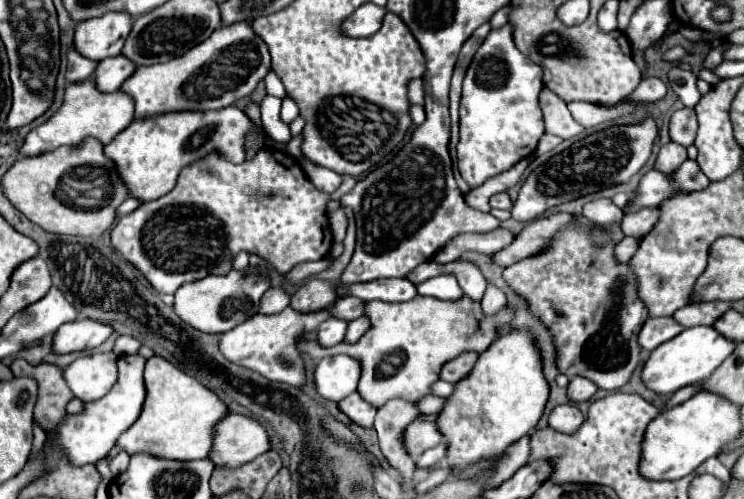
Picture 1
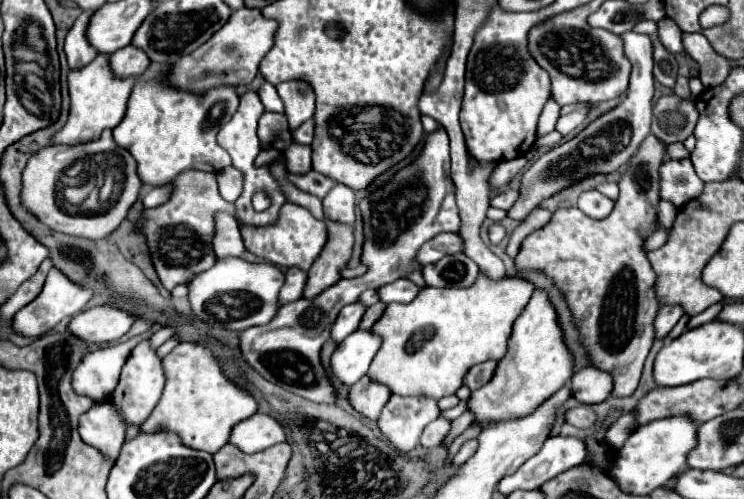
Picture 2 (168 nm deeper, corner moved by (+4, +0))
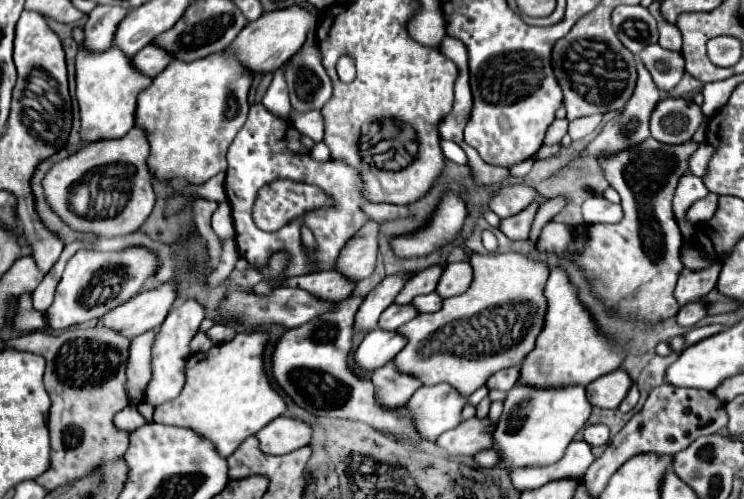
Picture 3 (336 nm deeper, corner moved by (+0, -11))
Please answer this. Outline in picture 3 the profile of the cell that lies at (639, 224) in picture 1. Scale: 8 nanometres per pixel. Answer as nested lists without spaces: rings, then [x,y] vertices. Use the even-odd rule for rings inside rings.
[[[710,193],[708,197],[704,197],[702,201],[696,201],[690,209],[688,209],[688,221],[692,223],[700,223],[700,221],[708,221],[712,219],[712,215],[716,213],[718,207],[718,197],[714,193]]]

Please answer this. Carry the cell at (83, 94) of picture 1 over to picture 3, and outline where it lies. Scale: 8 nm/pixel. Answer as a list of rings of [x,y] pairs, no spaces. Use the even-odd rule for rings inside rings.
[[[74,28],[74,39],[78,43],[78,57],[76,57],[76,97],[80,105],[80,119],[82,131],[80,137],[86,143],[100,141],[100,139],[116,139],[124,137],[134,127],[136,115],[136,99],[138,93],[144,91],[152,77],[140,73],[128,55],[124,55],[118,47],[110,47],[108,51],[92,53],[84,49],[84,31]]]

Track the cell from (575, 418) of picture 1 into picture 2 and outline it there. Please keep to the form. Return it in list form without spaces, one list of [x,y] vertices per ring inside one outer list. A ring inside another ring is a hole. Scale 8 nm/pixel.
[[[578,406],[578,408],[568,408],[564,414],[566,422],[576,426],[576,428],[590,428],[596,422],[594,412],[588,406]]]

